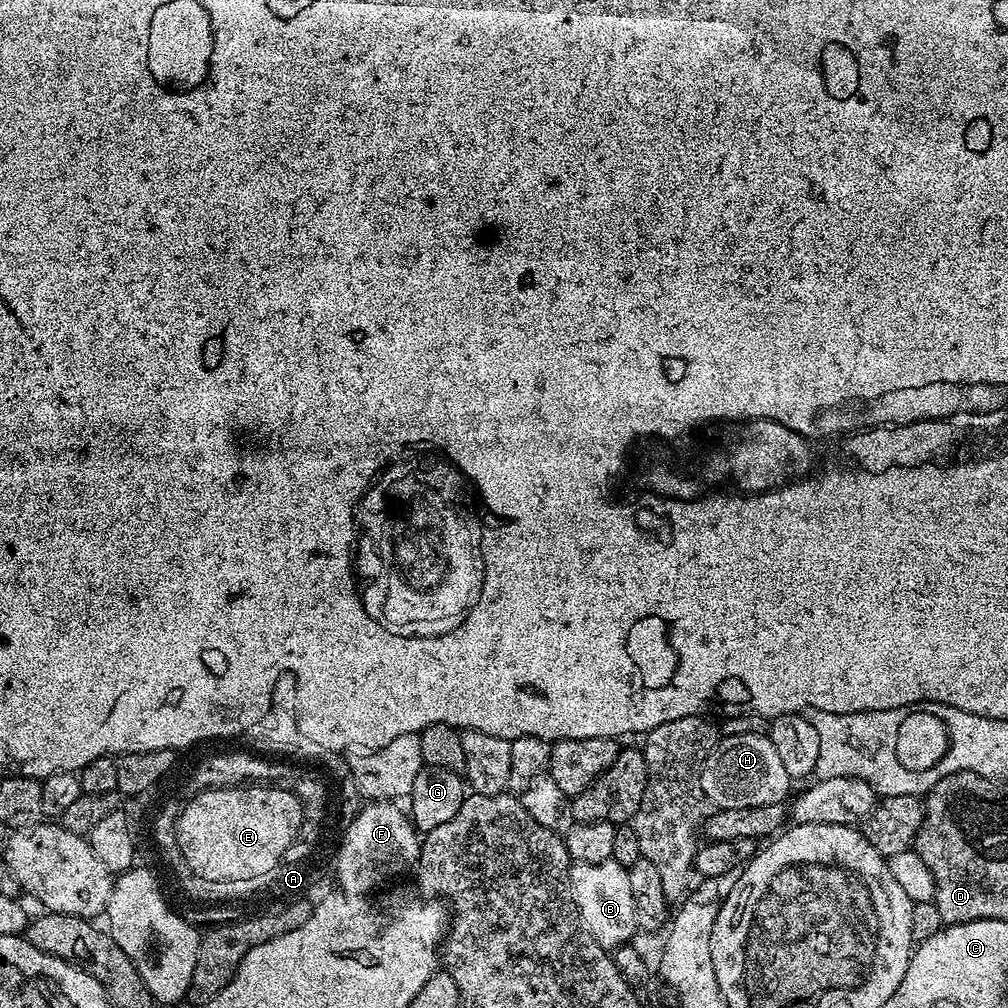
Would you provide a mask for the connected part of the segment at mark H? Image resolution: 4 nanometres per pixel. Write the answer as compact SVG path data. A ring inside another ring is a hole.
M758 734L723 737L701 766L704 799L716 808L749 808L778 804L789 799L788 787L793 787L793 784L792 777L786 774L772 743L767 736Z

